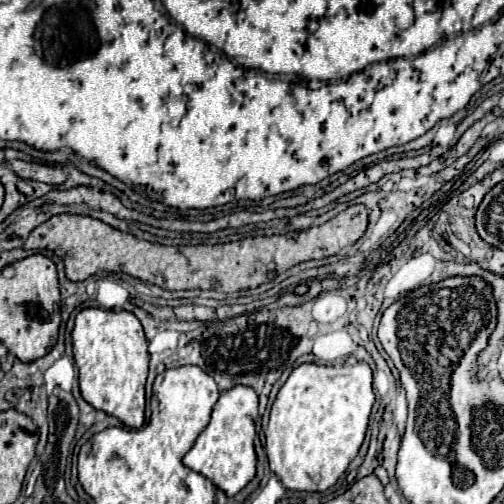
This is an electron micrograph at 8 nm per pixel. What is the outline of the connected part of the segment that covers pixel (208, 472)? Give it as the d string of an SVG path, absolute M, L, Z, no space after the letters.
M236 385L220 395L216 401L208 427L198 435L194 447L186 453L184 463L210 479L228 497L236 495L256 475L256 453L254 453L254 417L258 415L258 395L244 385Z

